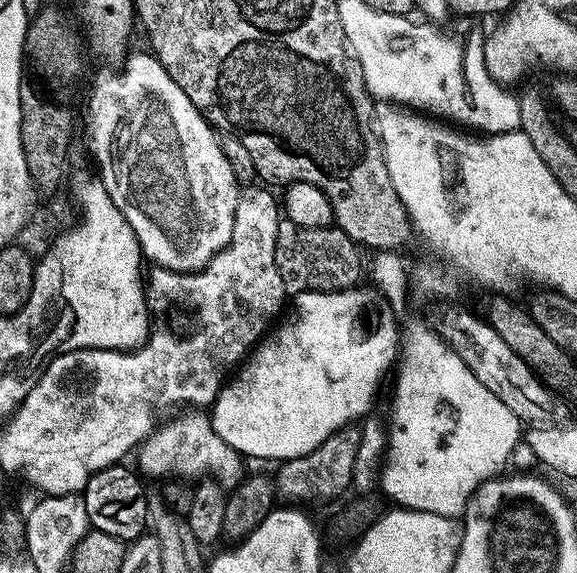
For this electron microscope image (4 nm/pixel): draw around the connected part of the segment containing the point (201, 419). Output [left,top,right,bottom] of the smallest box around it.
[138,414,245,490]

